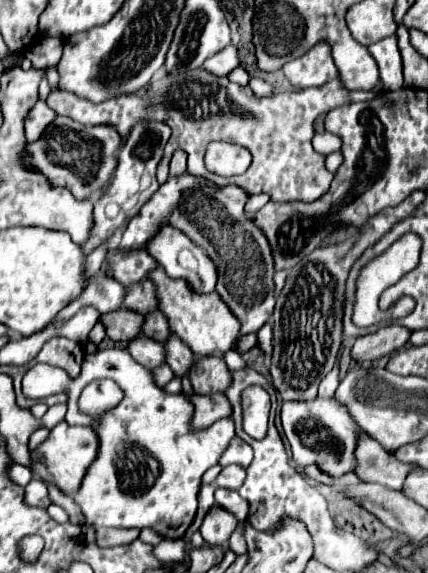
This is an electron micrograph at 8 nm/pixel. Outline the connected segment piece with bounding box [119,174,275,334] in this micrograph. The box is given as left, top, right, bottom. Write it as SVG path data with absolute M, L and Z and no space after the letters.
M181 174L177 178L169 178L165 184L159 186L159 190L153 194L153 198L141 208L141 212L131 218L127 224L127 230L123 232L121 250L135 250L135 248L145 248L145 242L153 238L153 234L159 230L163 222L169 222L173 228L185 232L195 244L199 244L207 256L215 262L219 280L217 280L217 292L221 300L229 306L229 310L235 314L235 318L241 322L241 334L251 334L257 332L265 320L271 316L273 306L275 306L275 296L273 296L273 256L269 250L269 242L265 242L265 236L253 226L249 218L243 216L243 206L247 202L247 194L237 188L237 186L227 186L227 192L223 188L215 188L213 184L207 184L203 178L191 176L191 174Z

